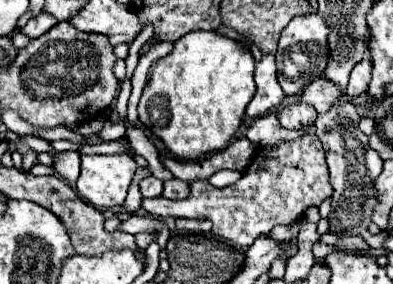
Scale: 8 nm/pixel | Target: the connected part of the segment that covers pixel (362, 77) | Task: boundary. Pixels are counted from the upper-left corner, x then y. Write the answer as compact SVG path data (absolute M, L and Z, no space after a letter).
M362 58L362 62L358 62L350 72L350 82L348 82L346 92L350 96L358 96L358 94L366 92L368 84L370 84L370 74L372 74L370 58Z

